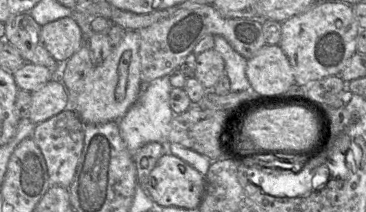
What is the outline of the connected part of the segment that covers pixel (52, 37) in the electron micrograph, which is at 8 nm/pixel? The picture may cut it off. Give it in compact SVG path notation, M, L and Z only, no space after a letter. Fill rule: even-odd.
M63 17L42 25L40 39L59 64L67 61L85 43L82 30L72 17Z

